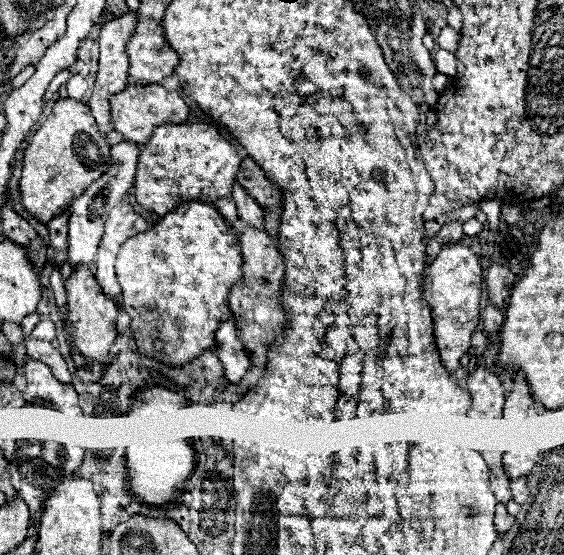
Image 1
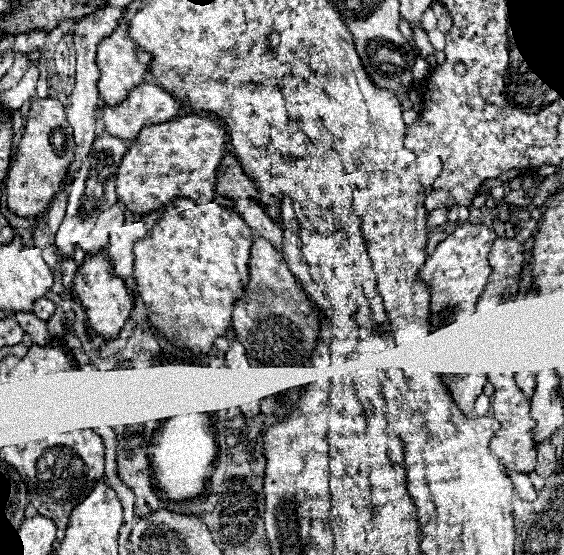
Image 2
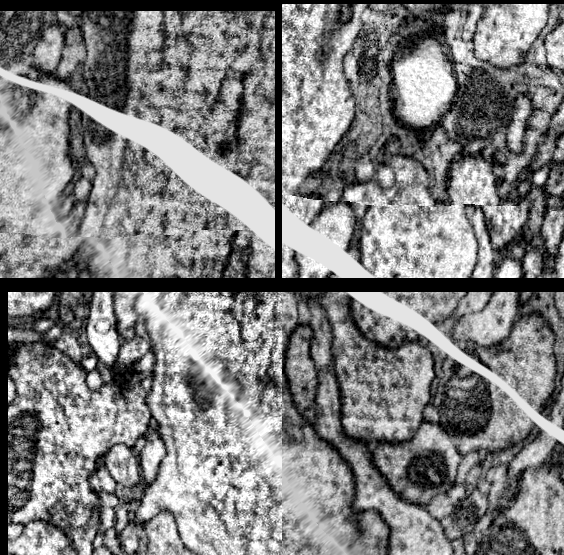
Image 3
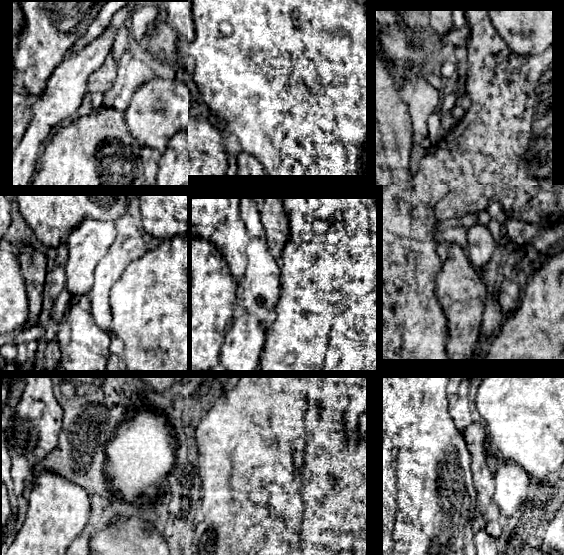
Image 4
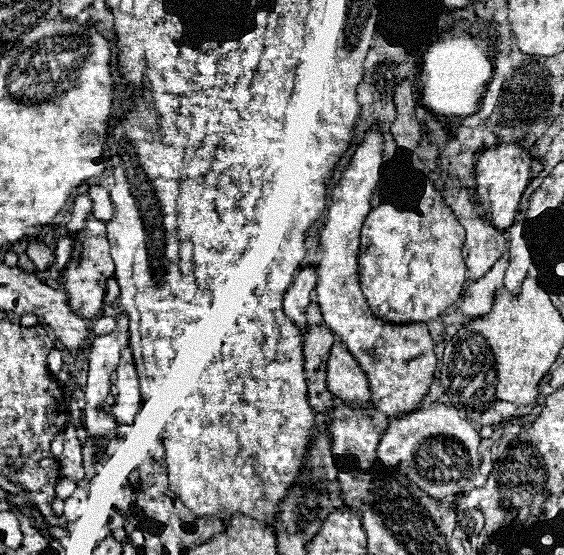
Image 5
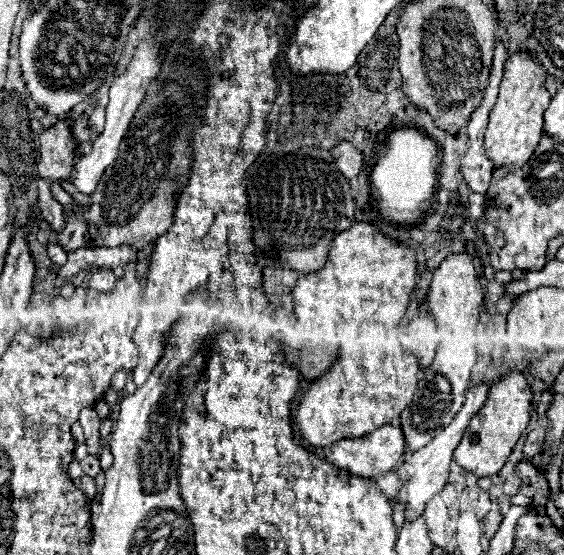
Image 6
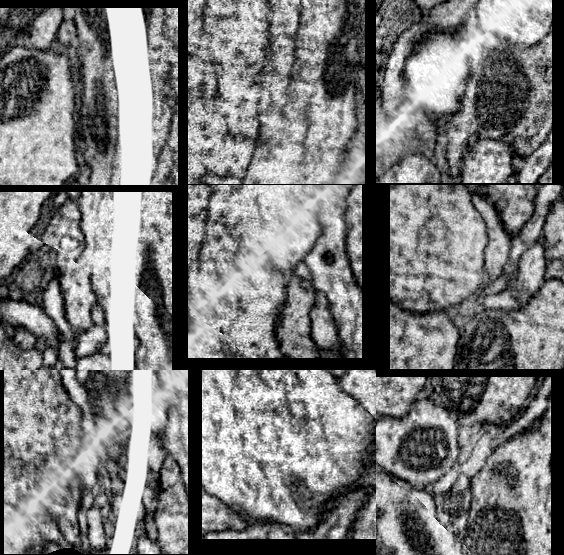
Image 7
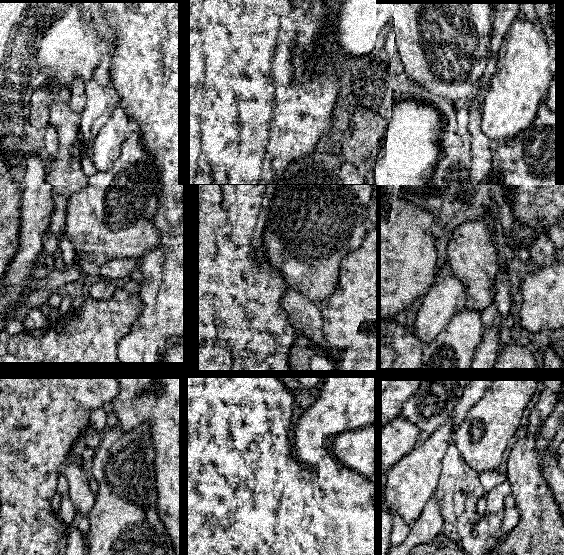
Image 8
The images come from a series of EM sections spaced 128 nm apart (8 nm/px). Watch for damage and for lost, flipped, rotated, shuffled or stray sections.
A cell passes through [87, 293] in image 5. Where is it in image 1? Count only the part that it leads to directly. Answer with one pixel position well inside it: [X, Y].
[451, 284]

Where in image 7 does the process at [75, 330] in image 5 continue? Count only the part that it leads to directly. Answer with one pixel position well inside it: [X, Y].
[19, 314]

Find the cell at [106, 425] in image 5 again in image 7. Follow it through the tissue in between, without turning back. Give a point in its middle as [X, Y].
[92, 369]

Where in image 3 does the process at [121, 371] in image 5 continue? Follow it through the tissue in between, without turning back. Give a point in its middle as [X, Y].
[151, 456]

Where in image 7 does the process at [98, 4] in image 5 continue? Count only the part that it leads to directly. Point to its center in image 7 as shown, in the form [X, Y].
[68, 29]

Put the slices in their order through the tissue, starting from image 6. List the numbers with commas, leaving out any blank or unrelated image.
6, 8, 2, 1, 4, 3, 7, 5

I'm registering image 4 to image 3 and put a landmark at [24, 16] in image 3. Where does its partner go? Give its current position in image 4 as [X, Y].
[530, 543]

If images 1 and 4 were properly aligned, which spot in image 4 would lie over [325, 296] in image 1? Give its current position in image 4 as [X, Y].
[326, 317]

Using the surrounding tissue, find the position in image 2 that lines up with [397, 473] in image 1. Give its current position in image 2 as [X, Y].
[417, 463]

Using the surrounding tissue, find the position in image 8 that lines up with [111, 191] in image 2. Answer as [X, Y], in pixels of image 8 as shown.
[432, 349]

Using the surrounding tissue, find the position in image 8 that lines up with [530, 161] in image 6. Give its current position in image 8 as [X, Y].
[528, 150]

